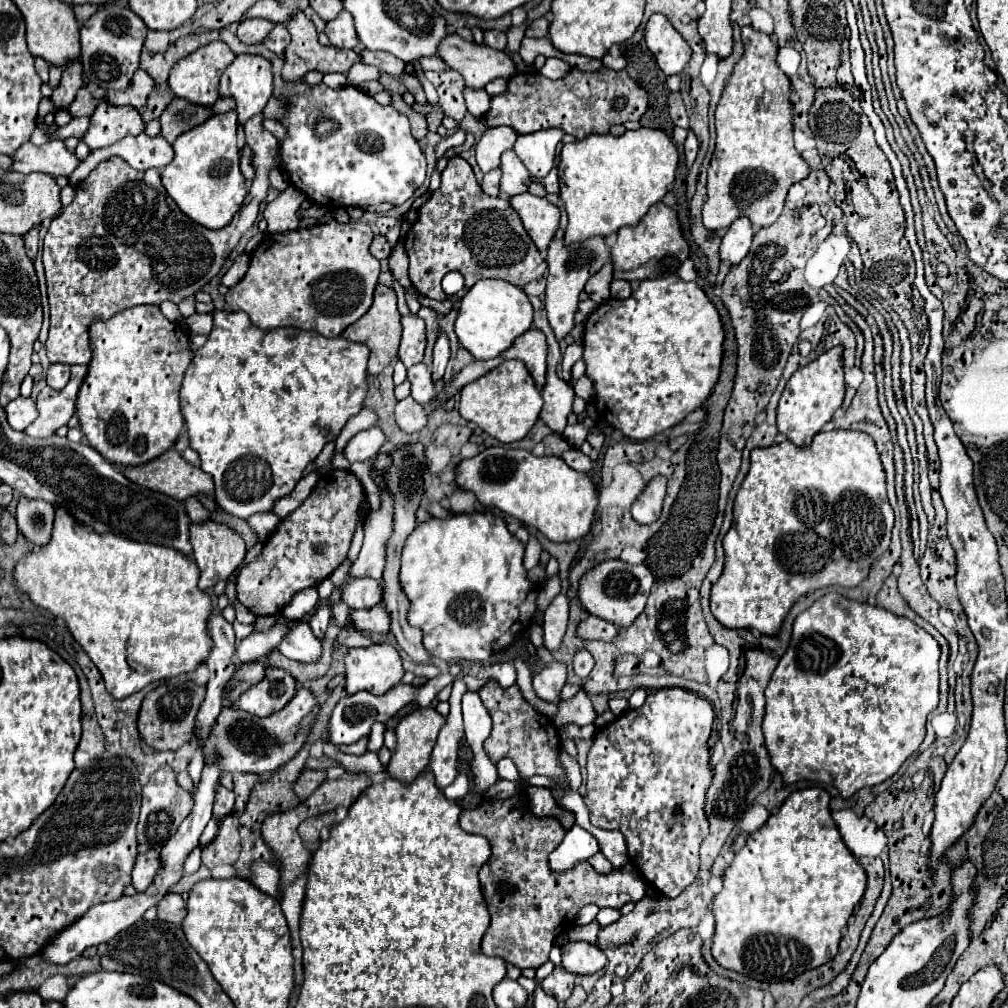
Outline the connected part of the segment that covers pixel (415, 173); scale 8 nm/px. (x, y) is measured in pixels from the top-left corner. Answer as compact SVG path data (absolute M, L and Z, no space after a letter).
M293 82L285 86L285 96L289 96L289 116L281 120L287 128L287 138L281 142L281 156L287 176L293 186L301 188L307 198L325 208L341 208L341 206L371 206L389 202L393 206L405 204L415 190L419 190L425 182L425 154L419 142L409 132L407 116L399 114L393 106L381 106L373 100L373 96L361 92L355 86L343 86L339 90L331 90L323 84L317 88L309 88L305 82Z

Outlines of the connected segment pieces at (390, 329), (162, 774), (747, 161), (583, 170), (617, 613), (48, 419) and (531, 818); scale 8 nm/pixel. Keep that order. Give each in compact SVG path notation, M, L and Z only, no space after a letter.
M377 284L377 288L375 288L375 300L373 300L371 308L355 324L351 324L349 328L345 328L343 338L367 344L369 350L371 350L367 372L373 374L373 376L377 376L379 372L383 372L383 368L389 366L389 362L393 358L397 358L397 348L399 348L399 340L401 340L401 314L397 312L395 290L391 286Z
M159 768L155 774L151 774L147 786L143 786L143 806L141 806L141 816L137 824L137 840L141 846L163 846L179 828L179 824L187 818L193 806L193 796L183 790L177 784L177 774L173 768Z
M743 26L741 30L745 42L745 54L735 64L735 70L721 94L719 106L715 110L715 126L717 126L717 146L709 166L707 178L707 200L703 204L703 224L707 230L717 232L721 228L729 228L733 220L739 216L747 216L755 228L771 226L783 212L785 196L789 188L803 178L809 176L811 166L801 158L795 150L793 142L793 104L791 104L791 80L777 66L777 42L765 34L755 30L753 26Z
M639 128L627 130L615 138L611 134L589 136L581 142L565 144L561 150L563 168L559 168L561 194L569 214L565 244L589 236L609 236L621 226L637 224L647 210L661 202L675 182L679 150L665 130Z
M607 560L605 564L599 564L597 568L593 568L593 572L581 578L579 600L589 614L603 618L615 624L617 628L625 628L633 624L633 620L643 612L653 582L655 578L645 564L633 566L623 560Z
M71 366L71 380L63 390L53 390L45 386L37 398L37 420L25 430L33 438L51 436L57 428L65 426L75 414L75 400L81 388L81 382L87 376L87 366Z
M519 796L505 802L483 798L477 810L465 810L461 814L461 828L465 832L485 836L491 844L491 858L479 872L483 896L491 912L491 926L483 936L481 950L487 956L499 956L521 970L539 968L549 960L549 950L553 948L555 940L573 926L577 912L585 904L595 904L599 908L607 908L607 906L621 908L627 902L639 902L647 894L645 882L641 880L641 876L637 876L637 868L633 868L633 864L625 864L621 870L613 870L611 874L605 874L605 876L597 874L589 862L581 862L563 874L549 872L547 856L561 842L565 830L555 818L535 816Z

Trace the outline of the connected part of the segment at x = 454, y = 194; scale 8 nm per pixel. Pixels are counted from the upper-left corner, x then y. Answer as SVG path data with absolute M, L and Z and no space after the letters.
M461 156L449 158L447 168L441 172L441 186L419 208L419 216L405 236L405 250L413 288L433 300L447 300L441 280L453 270L463 274L465 290L485 278L499 278L523 288L547 272L547 264L525 232L517 212L513 212L507 200L481 192L471 166Z

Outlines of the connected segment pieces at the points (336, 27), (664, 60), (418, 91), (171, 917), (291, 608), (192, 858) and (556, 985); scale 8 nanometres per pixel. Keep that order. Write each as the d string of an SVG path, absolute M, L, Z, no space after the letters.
M343 10L335 20L327 22L325 34L329 36L329 42L337 48L357 48L359 46L353 16L349 16L347 10Z
M653 14L649 18L645 26L645 42L665 76L681 74L691 60L691 46L663 14Z
M405 74L405 76L401 78L401 82L403 82L403 86L407 88L407 92L411 92L411 94L415 96L415 100L417 100L419 104L427 104L425 92L423 92L423 88L421 88L421 84L419 84L419 80L417 80L415 76L411 76L411 74Z
M165 894L165 898L157 904L157 918L163 922L171 922L175 926L181 926L181 922L187 916L187 904L179 894Z
M307 588L305 592L299 592L297 598L293 598L285 608L283 608L283 614L287 616L293 616L293 618L301 618L303 612L309 612L309 608L313 608L319 600L319 594L317 594L317 588Z
M197 846L197 848L187 856L187 860L185 860L185 864L183 864L183 872L185 872L185 874L195 874L195 872L199 870L199 866L201 866L201 846Z
M555 966L555 970L541 982L541 986L553 998L557 998L559 1002L565 1002L573 992L573 980L575 980L575 974L567 972L563 966Z

